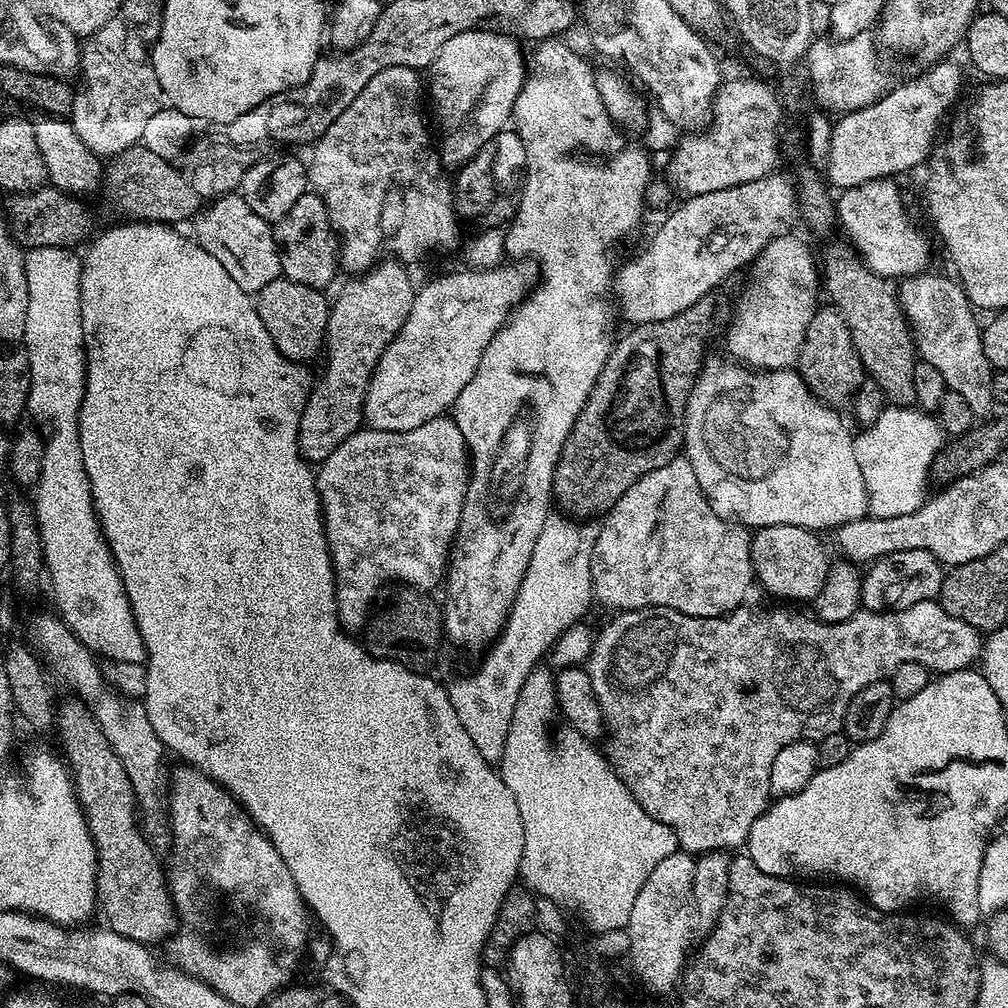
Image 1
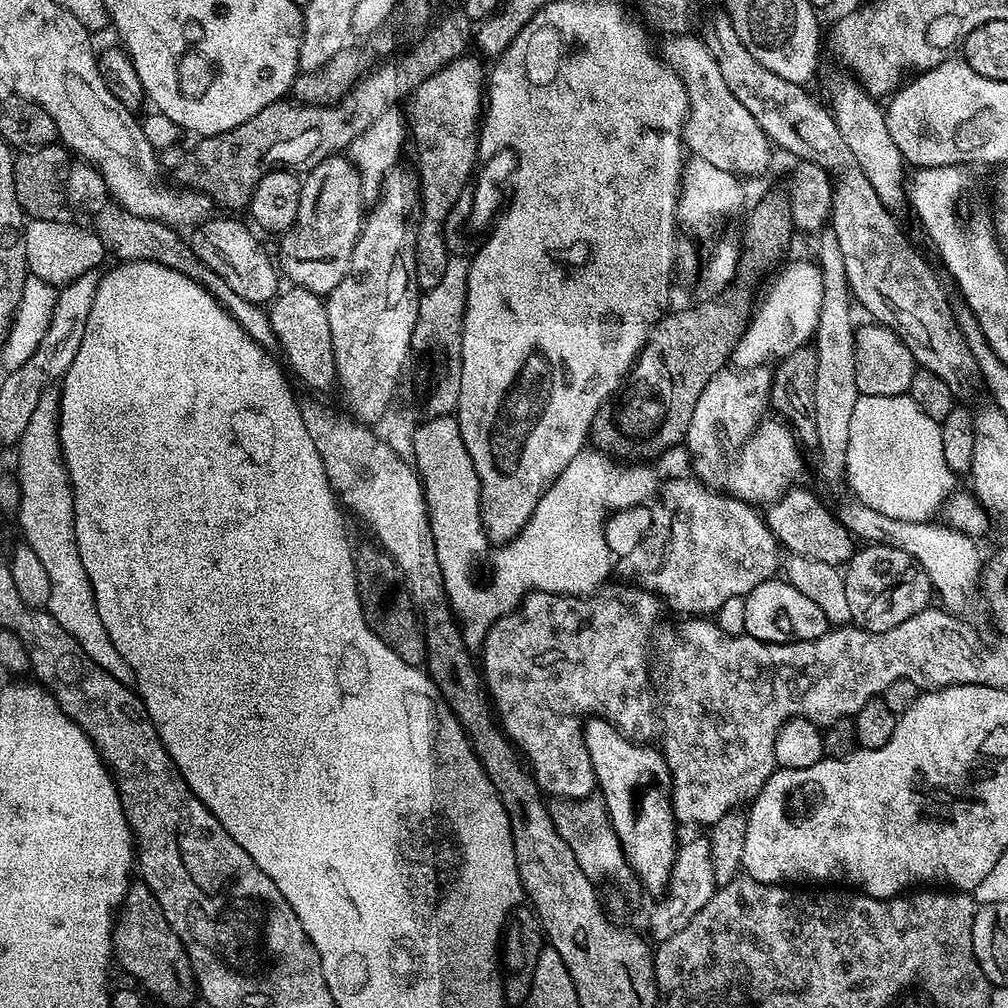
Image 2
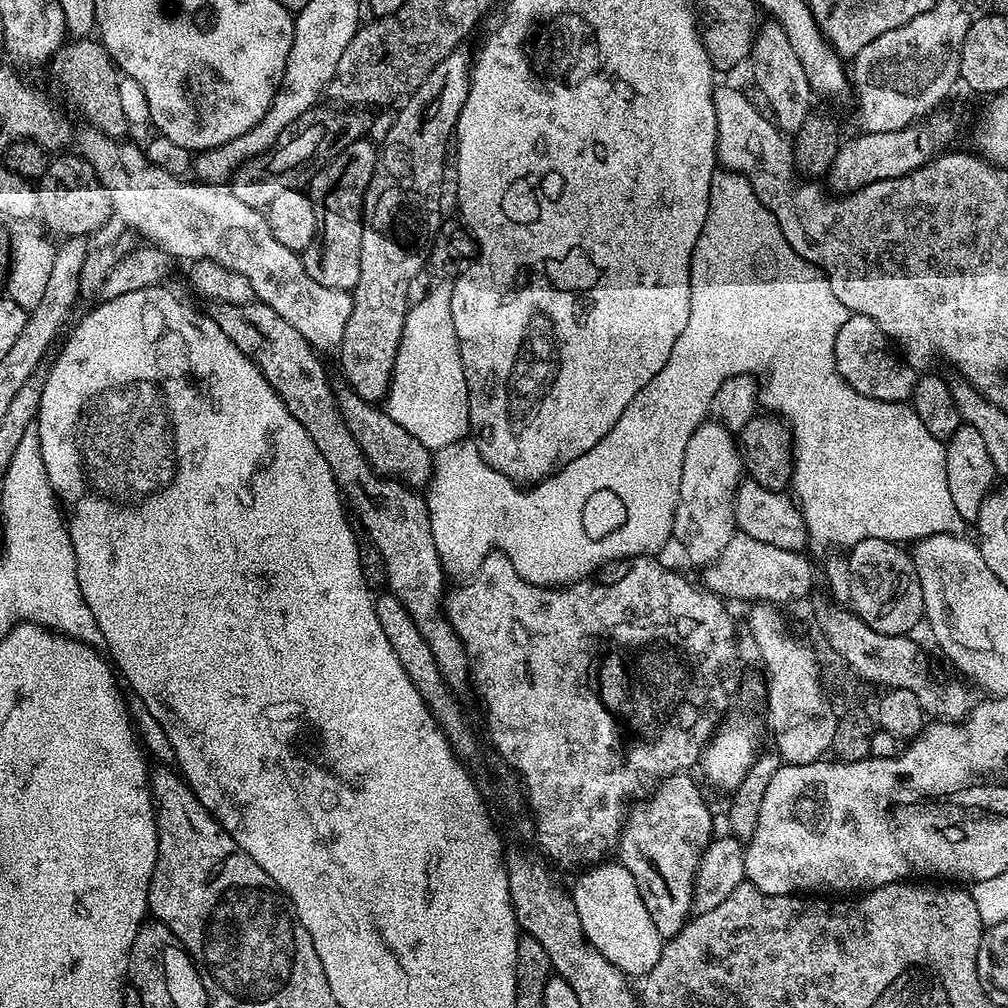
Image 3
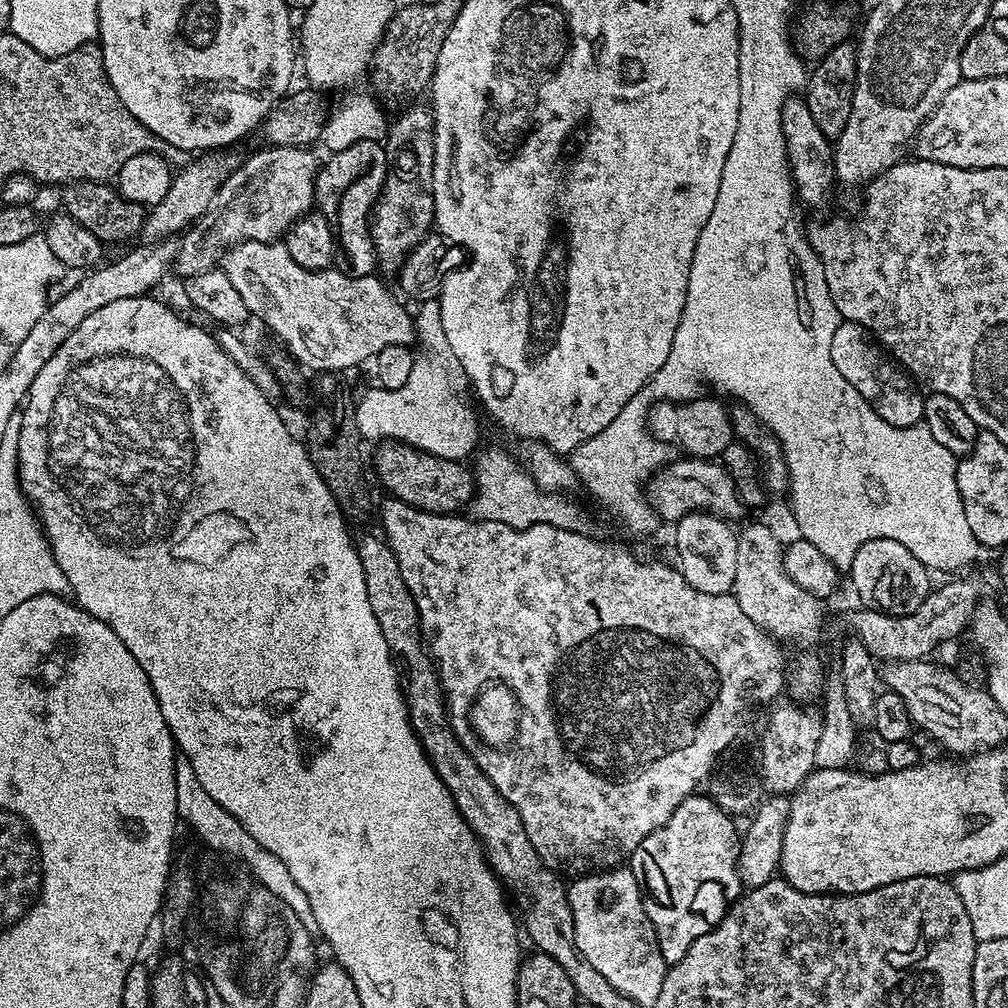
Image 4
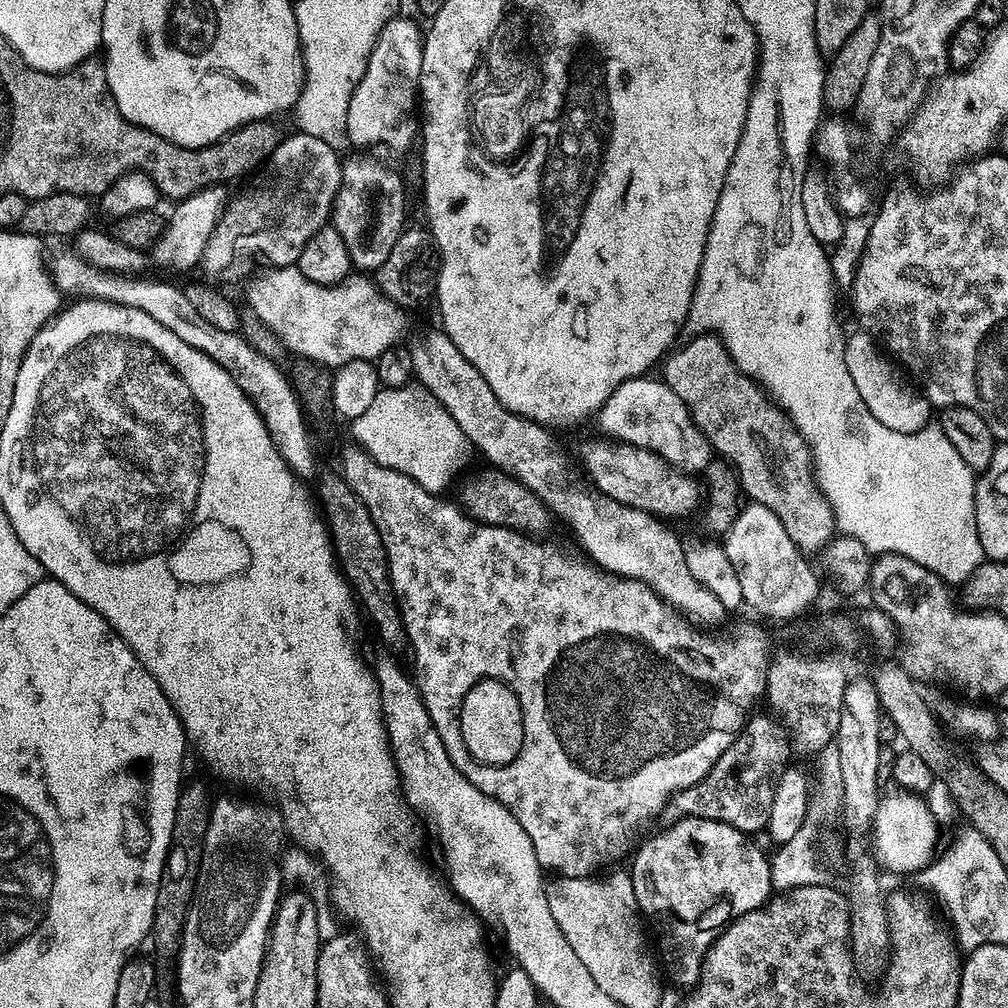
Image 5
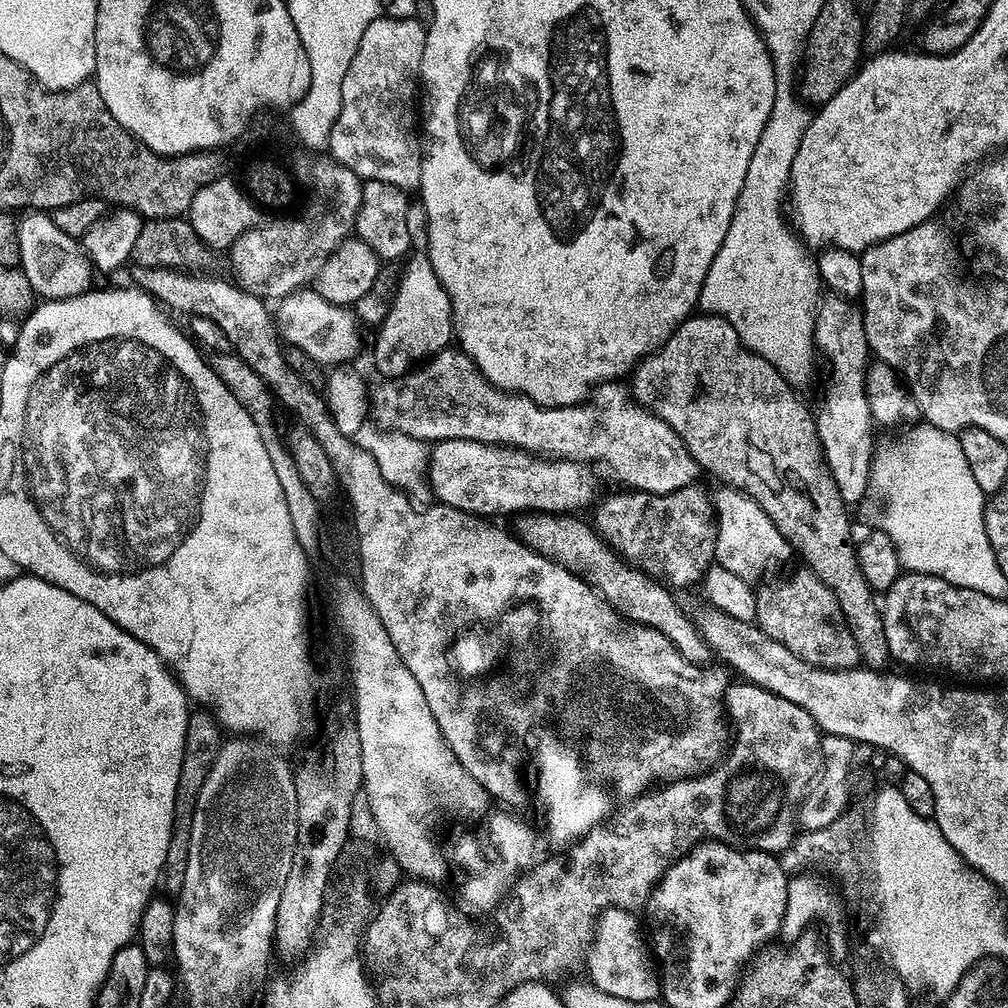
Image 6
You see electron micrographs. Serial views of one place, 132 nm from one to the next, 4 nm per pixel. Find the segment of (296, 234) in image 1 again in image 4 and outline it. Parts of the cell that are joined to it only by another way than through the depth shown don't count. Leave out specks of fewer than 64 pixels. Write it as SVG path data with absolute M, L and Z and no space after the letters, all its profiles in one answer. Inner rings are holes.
M363 140L362 142L354 142L352 146L352 154L362 154L362 156L372 156L374 164L368 166L366 174L362 174L356 181L347 186L346 192L342 194L341 202L338 203L337 218L334 221L334 231L338 241L339 251L342 253L342 260L346 265L347 271L353 276L371 276L377 271L378 265L376 263L376 247L372 241L372 225L370 223L372 218L372 208L376 204L376 200L380 196L380 191L384 185L384 179L388 173L388 155L384 153L384 144L378 140Z

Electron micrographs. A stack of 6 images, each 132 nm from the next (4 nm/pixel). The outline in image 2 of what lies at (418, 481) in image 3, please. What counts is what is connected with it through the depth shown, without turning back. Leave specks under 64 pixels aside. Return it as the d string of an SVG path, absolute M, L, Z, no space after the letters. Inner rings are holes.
M289 287L281 291L276 299L271 301L270 315L272 328L276 332L276 340L280 350L284 350L288 358L287 367L292 367L291 375L309 384L312 388L324 392L327 388L335 389L338 381L336 378L336 362L334 350L330 340L330 318L326 314L326 303L321 297L315 296L305 288Z

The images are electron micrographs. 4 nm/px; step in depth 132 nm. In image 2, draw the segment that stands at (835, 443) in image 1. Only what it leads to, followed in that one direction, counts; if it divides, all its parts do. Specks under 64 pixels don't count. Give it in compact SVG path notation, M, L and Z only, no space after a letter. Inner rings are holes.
M771 418L761 420L760 427L752 433L748 443L743 445L739 453L740 476L732 474L726 480L727 491L731 495L753 506L767 506L774 503L781 494L799 481L796 479L804 472L804 460L800 457L802 448L796 439L796 433L787 423L776 420ZM852 502L849 508L839 510L838 519L848 527L848 531L857 541L885 544L894 550L910 554L910 558L914 558L920 569L930 578L933 593L938 600L940 596L939 603L948 612L960 614L967 606L968 599L977 595L982 575L982 559L980 560L980 552L976 549L977 541L973 537L938 522L909 524L898 518L886 518L886 514L878 514L878 510L870 510L859 502Z

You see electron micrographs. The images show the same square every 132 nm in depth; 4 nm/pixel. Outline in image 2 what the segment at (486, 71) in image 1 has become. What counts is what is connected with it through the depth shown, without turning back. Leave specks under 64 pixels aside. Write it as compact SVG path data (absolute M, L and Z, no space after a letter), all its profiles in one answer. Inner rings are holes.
M462 55L426 78L406 104L406 124L411 139L412 136L416 139L422 160L420 177L424 217L420 220L414 258L416 285L421 293L434 289L445 275L450 253L444 241L444 223L450 210L454 210L454 202L469 191L478 164L476 156L480 152L480 128L486 107L486 68L473 56Z

